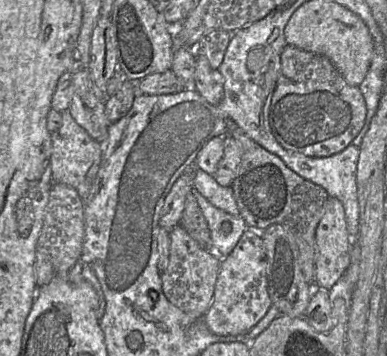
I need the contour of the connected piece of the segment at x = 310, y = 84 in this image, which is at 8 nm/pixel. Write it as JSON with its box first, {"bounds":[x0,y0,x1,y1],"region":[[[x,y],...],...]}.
{"bounds":[268,45,365,157],"region":[[[292,45],[284,47],[268,116],[271,132],[282,147],[309,157],[334,155],[352,143],[365,116],[358,86],[347,84],[328,58]]]}

